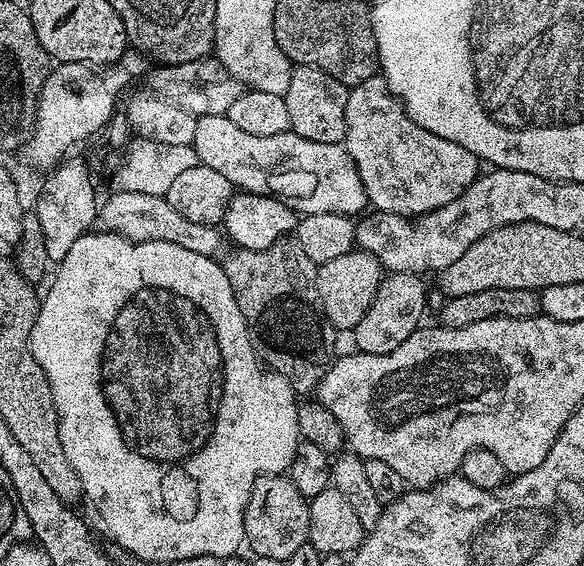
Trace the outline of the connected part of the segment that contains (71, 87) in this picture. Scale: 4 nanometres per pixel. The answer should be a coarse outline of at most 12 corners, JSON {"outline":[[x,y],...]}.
{"outline":[[148,58],[56,64],[41,87],[28,159],[62,162],[107,125]]}

